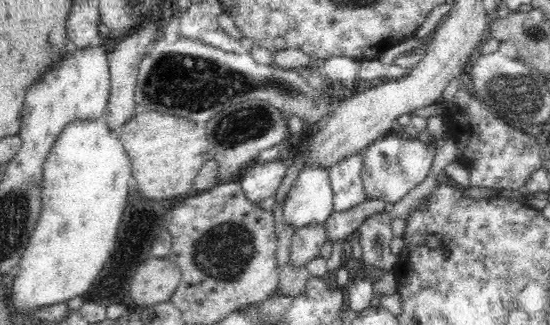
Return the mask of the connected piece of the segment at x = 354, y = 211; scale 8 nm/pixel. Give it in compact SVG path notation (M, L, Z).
M367 198L347 211L334 211L323 223L327 239L332 242L344 240L348 235L358 230L369 215L385 210L385 204L385 201L381 199Z

